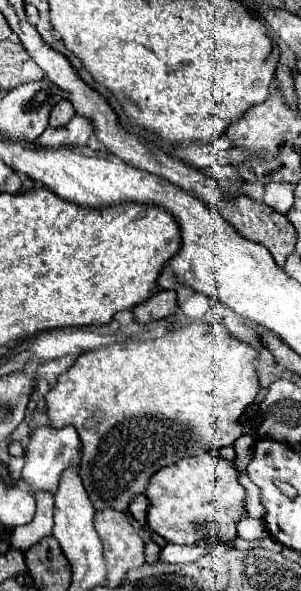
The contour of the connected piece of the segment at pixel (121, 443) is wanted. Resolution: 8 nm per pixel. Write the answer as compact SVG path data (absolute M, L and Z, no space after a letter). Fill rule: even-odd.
M208 322L188 324L156 340L130 340L80 354L44 398L48 426L56 430L74 426L80 434L80 478L92 506L96 510L114 508L126 512L134 496L146 490L150 476L160 468L200 450L218 452L224 446L232 446L242 434L248 434L248 426L240 418L260 390L252 364L254 356L256 350L236 342L222 324Z

